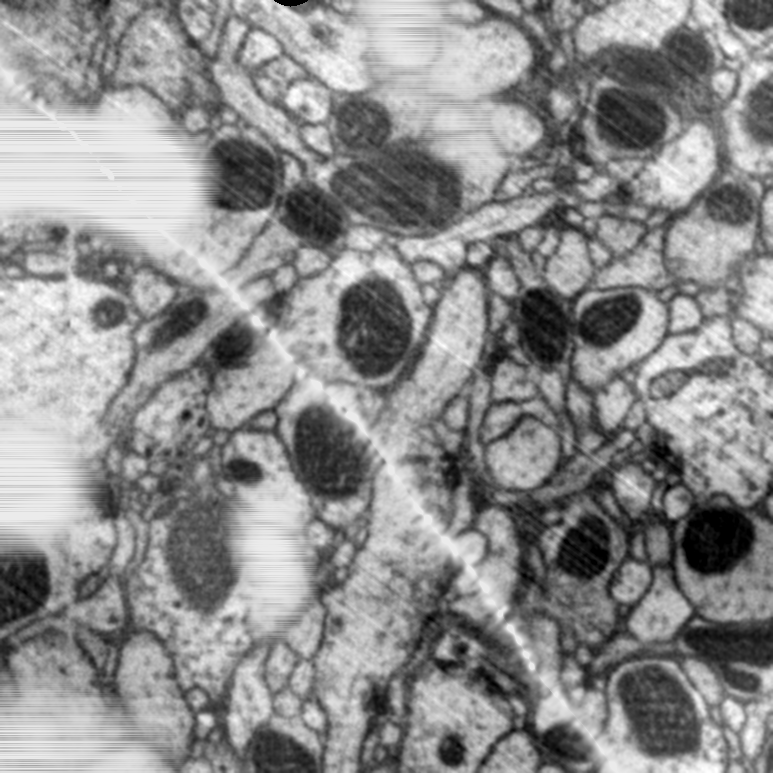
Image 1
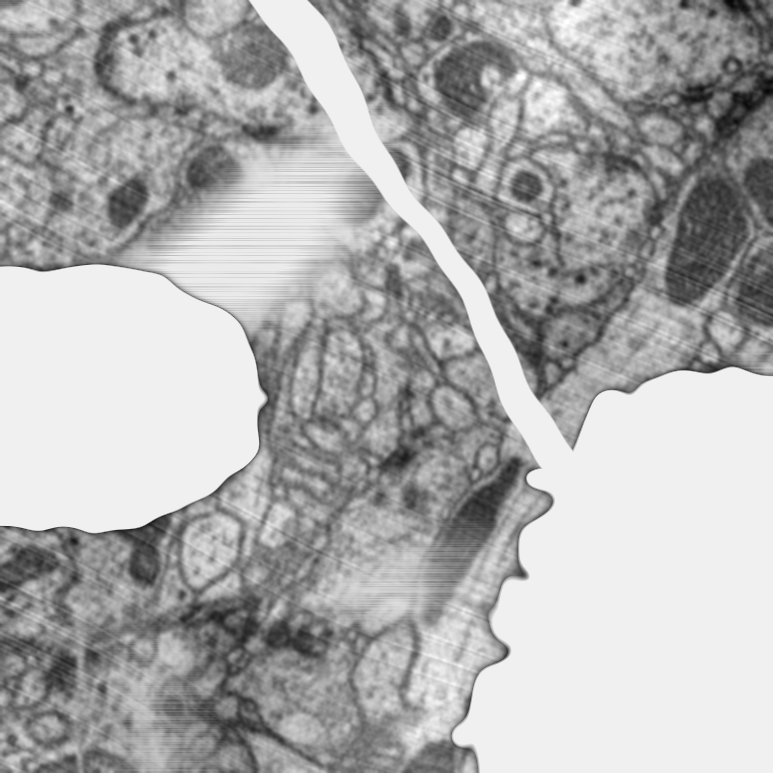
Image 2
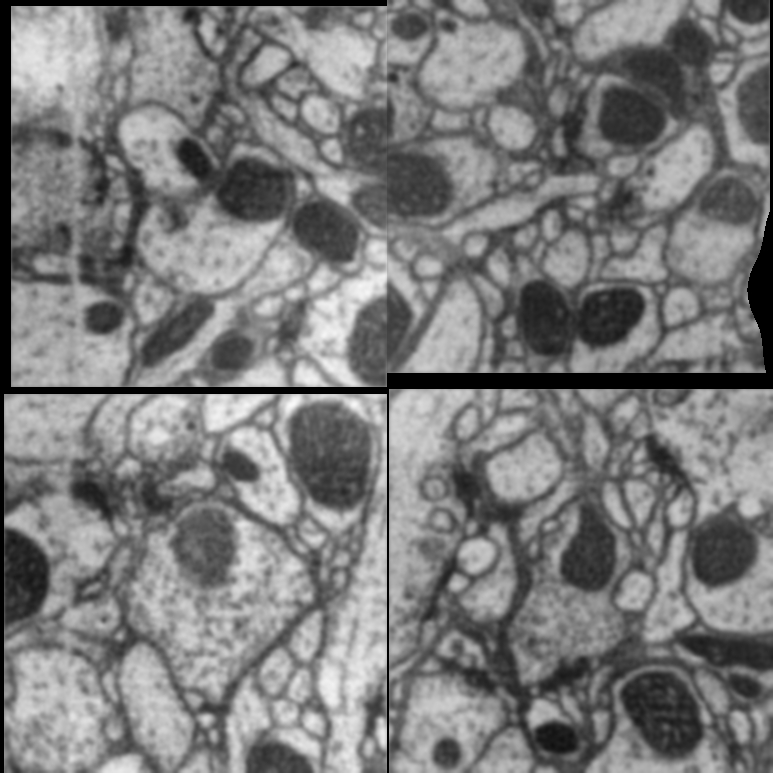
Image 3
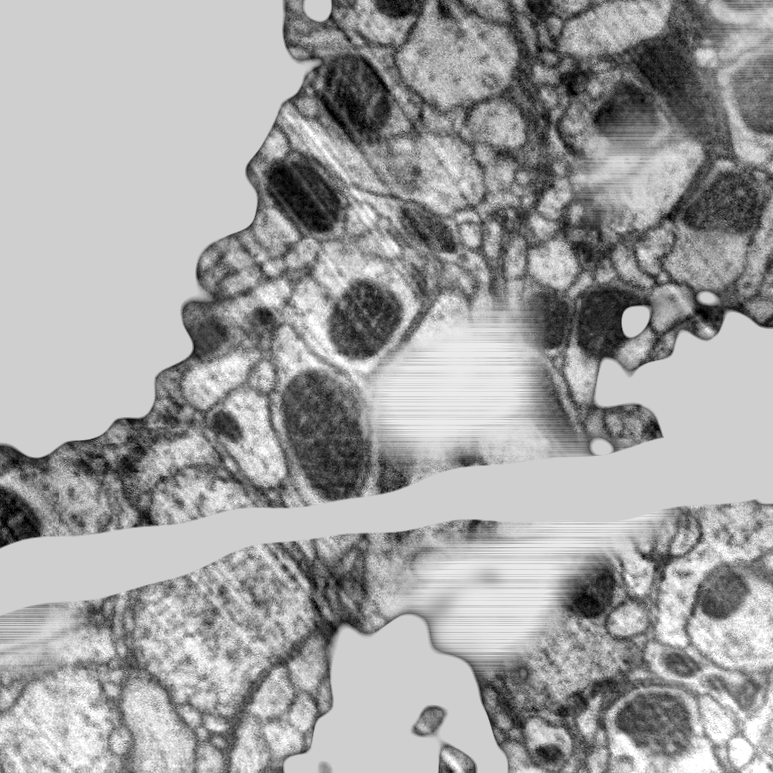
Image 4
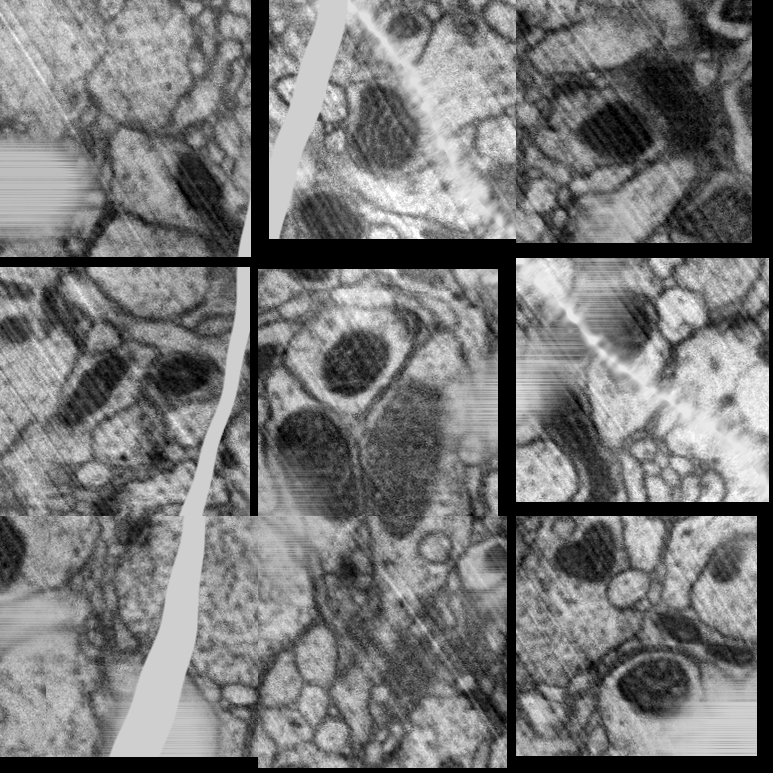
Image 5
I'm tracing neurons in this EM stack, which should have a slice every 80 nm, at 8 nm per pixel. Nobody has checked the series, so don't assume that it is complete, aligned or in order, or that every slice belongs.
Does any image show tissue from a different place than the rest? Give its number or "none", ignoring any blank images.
2

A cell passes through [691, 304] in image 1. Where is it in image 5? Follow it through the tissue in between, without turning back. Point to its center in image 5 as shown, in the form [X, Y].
[681, 312]

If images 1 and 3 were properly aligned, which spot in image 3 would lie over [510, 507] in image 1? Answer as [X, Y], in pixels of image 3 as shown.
[517, 515]

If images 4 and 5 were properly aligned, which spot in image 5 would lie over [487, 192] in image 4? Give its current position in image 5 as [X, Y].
[496, 195]

